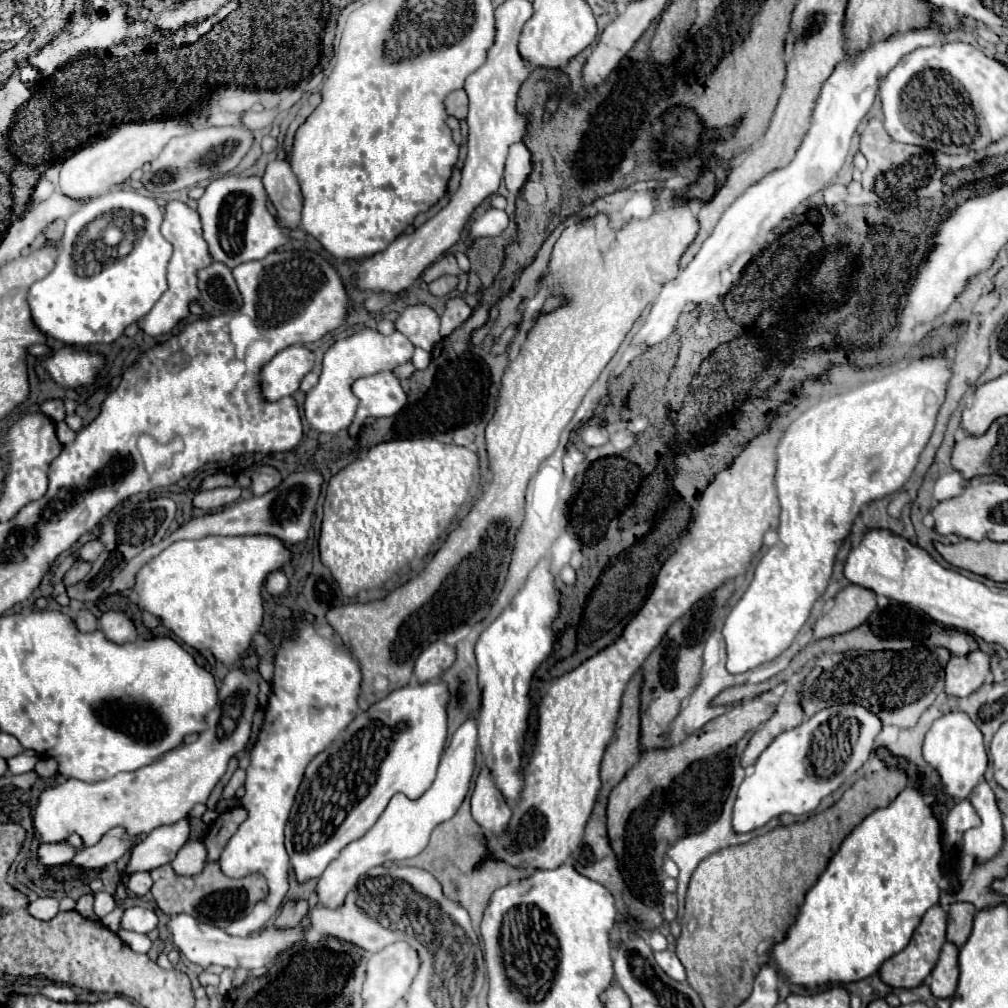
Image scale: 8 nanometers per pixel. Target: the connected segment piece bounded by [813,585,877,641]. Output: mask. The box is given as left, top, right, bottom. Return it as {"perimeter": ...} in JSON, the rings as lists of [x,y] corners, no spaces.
{"perimeter":[[[847,585],[835,595],[833,607],[821,615],[813,627],[813,639],[835,637],[865,623],[875,611],[875,593],[859,585]]]}

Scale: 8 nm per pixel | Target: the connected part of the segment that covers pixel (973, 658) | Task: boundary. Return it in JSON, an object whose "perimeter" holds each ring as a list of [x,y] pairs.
{"perimeter":[[[973,651],[963,657],[951,657],[945,667],[945,693],[951,697],[971,695],[989,675],[989,655]]]}

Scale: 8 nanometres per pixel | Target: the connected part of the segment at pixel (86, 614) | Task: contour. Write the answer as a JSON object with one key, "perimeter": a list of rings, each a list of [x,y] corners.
{"perimeter":[[[81,609],[75,615],[75,625],[81,633],[93,633],[97,629],[97,617],[89,609]]]}

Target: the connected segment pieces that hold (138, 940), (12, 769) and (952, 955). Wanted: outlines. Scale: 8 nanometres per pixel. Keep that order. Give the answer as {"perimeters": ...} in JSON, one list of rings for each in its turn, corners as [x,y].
{"perimeters":[[[[119,931],[119,937],[133,947],[135,953],[147,953],[149,947],[151,947],[151,939],[147,935],[141,935],[141,933],[133,933],[133,931]]],[[[25,749],[23,753],[7,759],[7,769],[9,769],[9,773],[13,773],[13,775],[21,775],[21,773],[31,771],[37,761],[39,761],[39,755],[37,755],[33,749]]],[[[953,943],[943,945],[939,961],[937,961],[937,965],[935,965],[933,973],[931,973],[931,979],[929,979],[931,993],[937,999],[947,999],[957,989],[957,979],[959,979],[957,955],[959,955],[959,949]]]]}

